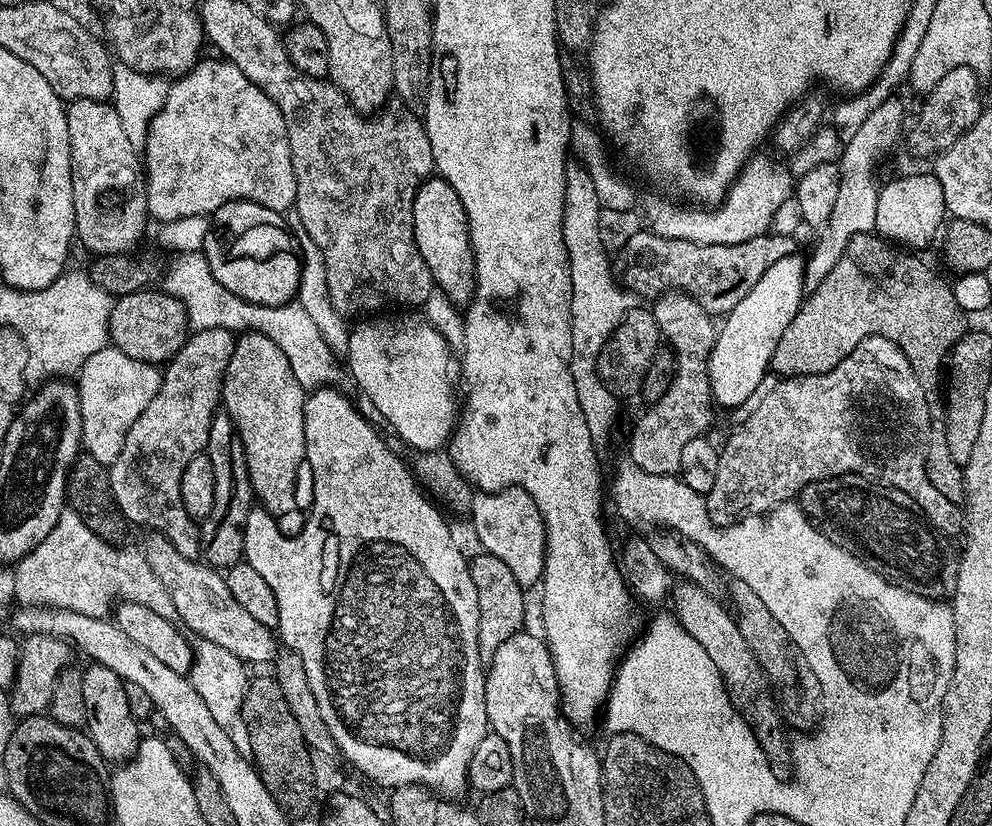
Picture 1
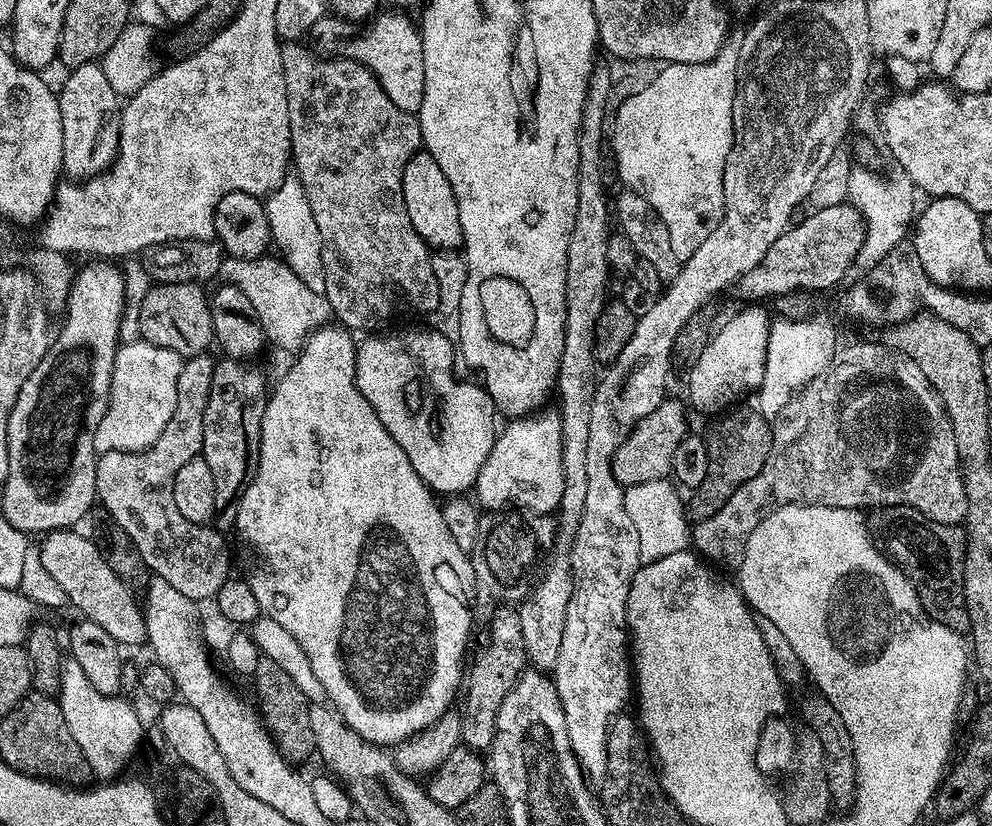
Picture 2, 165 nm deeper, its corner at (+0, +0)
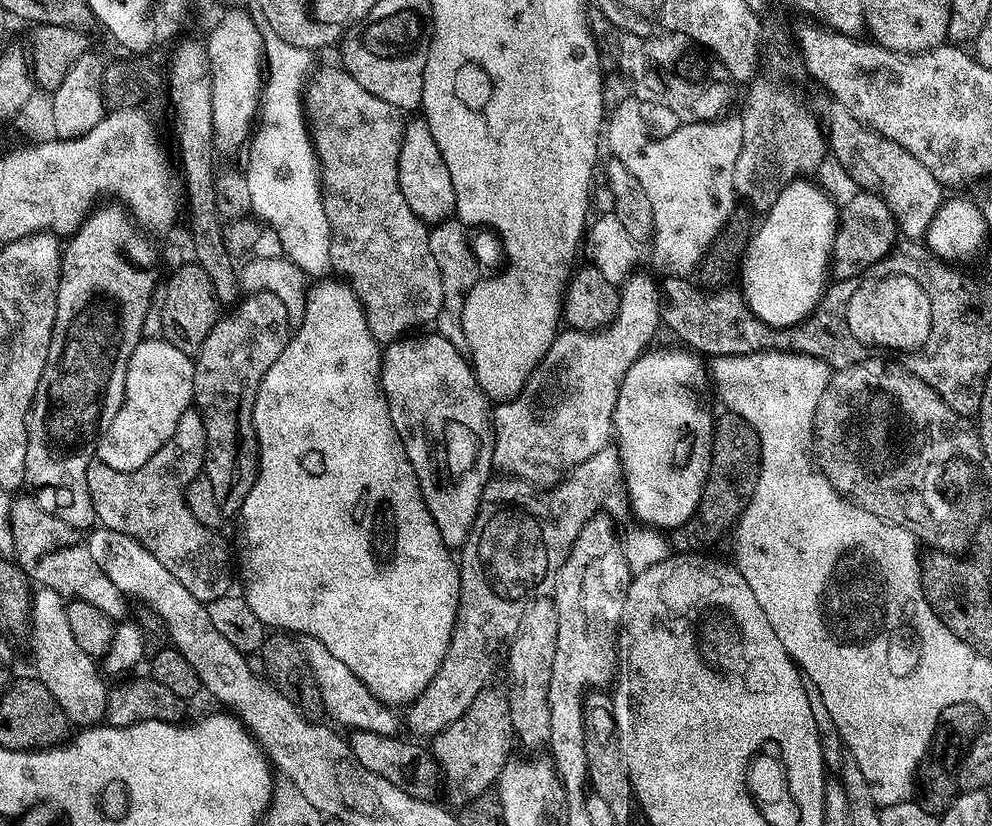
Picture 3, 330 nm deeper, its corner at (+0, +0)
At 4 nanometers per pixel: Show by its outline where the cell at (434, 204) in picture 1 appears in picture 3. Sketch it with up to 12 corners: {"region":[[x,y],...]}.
{"region":[[422,118],[404,125],[402,198],[425,224],[455,213],[442,150]]}

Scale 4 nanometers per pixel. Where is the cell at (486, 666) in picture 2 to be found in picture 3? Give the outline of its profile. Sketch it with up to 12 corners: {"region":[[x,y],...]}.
{"region":[[485,690],[430,740],[456,806],[489,791],[516,731]]}

